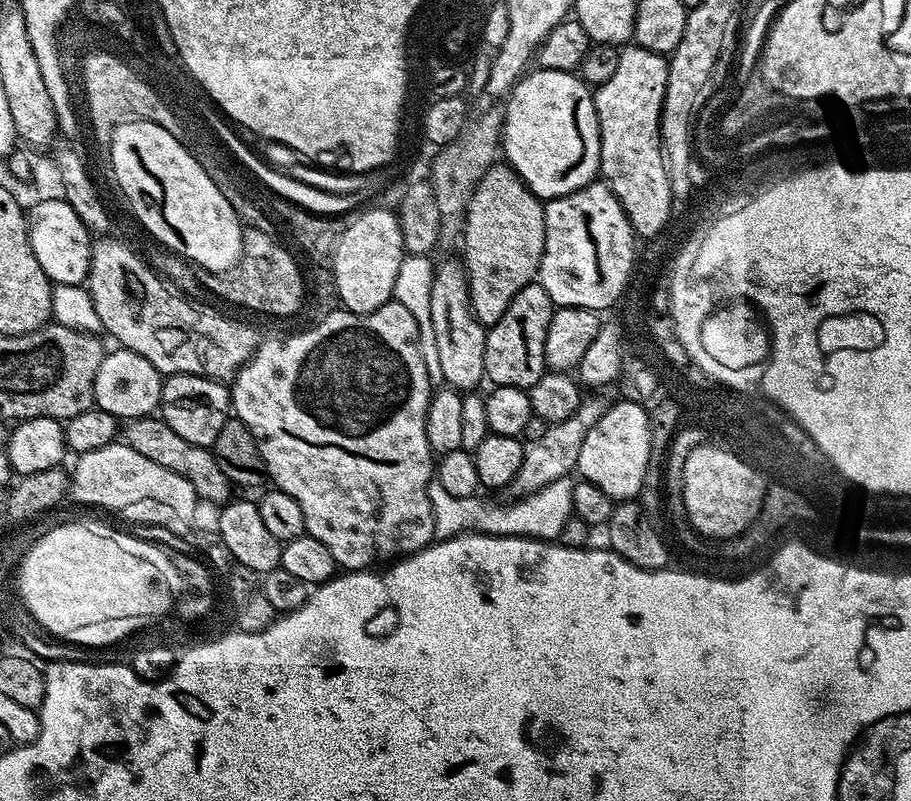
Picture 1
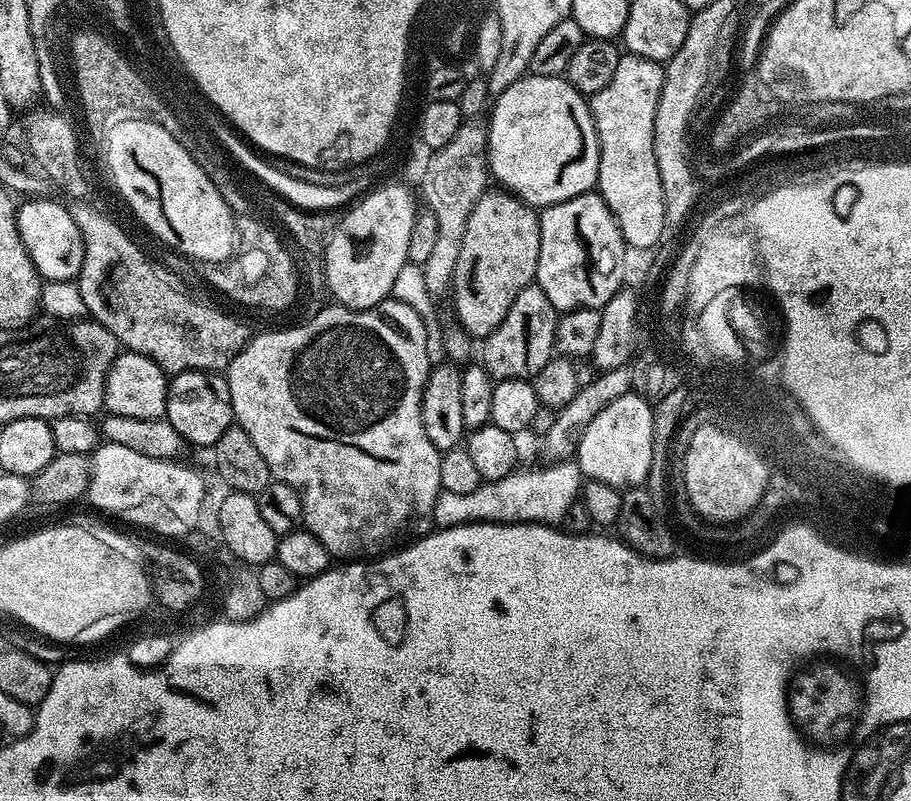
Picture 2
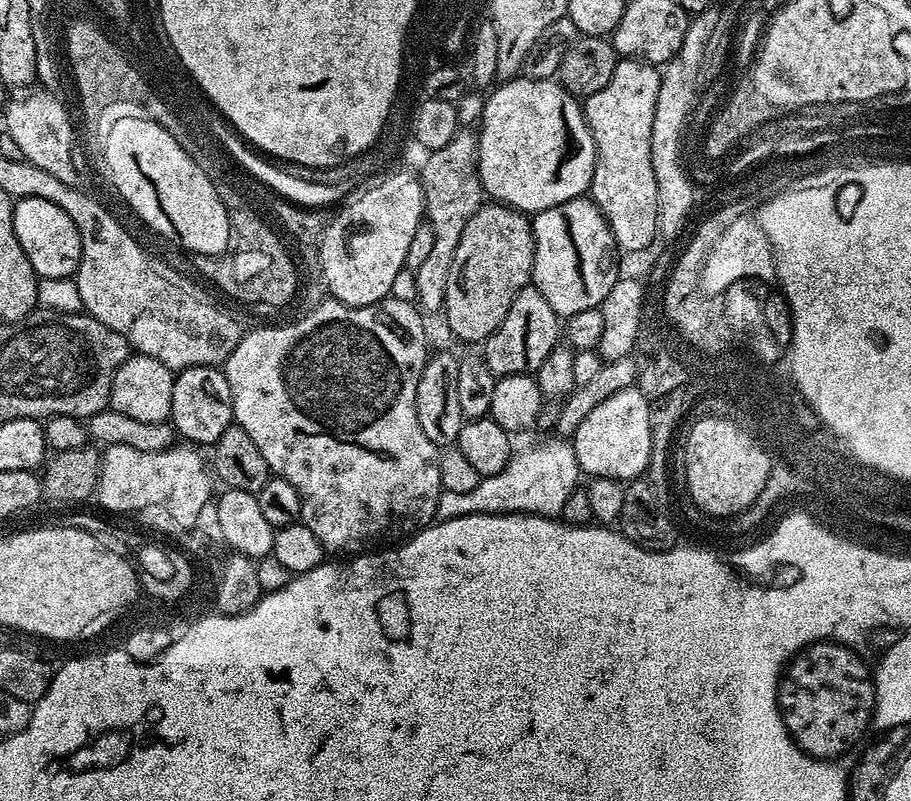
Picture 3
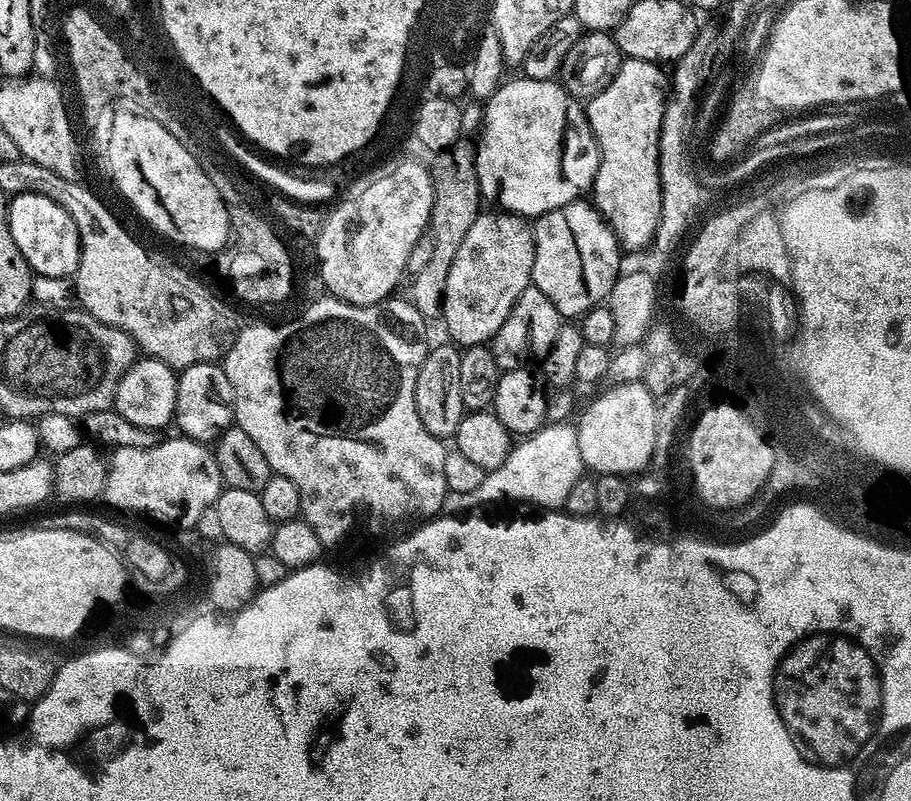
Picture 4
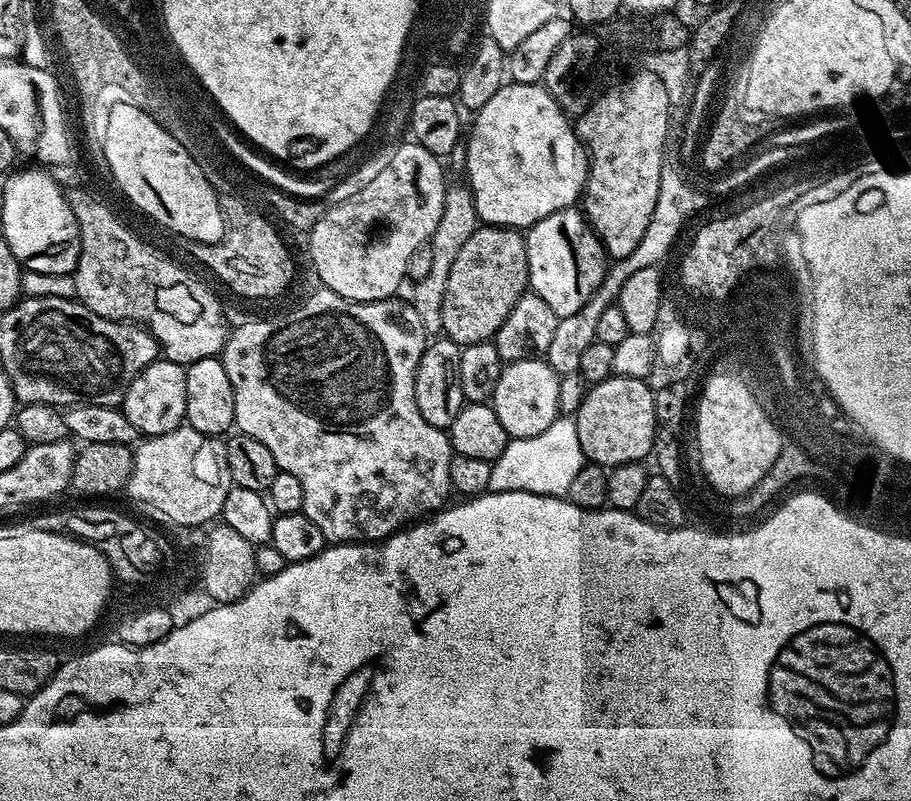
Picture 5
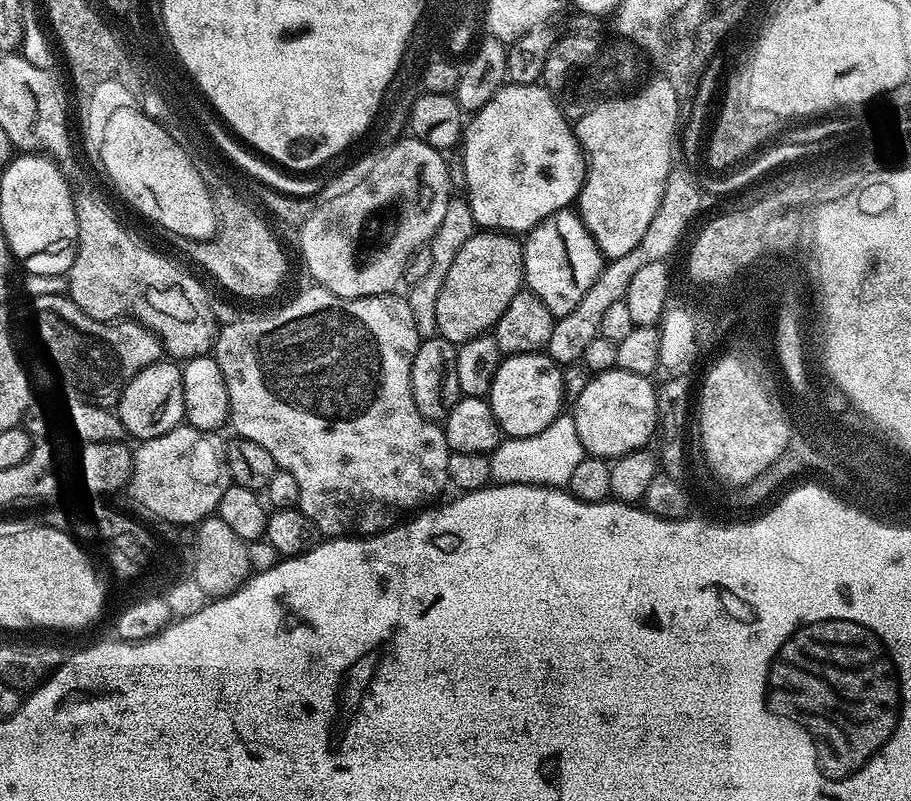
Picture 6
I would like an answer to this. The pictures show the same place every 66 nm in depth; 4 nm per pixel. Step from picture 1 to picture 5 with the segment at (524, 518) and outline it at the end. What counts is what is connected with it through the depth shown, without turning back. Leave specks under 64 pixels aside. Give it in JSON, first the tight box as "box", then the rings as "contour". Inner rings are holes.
{"box":[489,416,586,497],"contour":[[[557,416],[556,421],[542,434],[521,440],[509,439],[506,450],[492,461],[489,492],[533,492],[543,496],[567,497],[570,481],[582,470],[586,457],[582,442],[578,438],[575,419],[571,416]]]}

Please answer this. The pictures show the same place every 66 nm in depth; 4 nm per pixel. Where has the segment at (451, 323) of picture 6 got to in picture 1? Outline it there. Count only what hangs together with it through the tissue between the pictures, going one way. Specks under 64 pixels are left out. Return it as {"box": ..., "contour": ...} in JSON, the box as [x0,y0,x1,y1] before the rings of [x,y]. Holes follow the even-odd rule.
{"box":[464,162,546,326],"contour":[[[497,162],[482,174],[464,212],[464,273],[468,276],[469,306],[478,322],[491,326],[506,314],[514,294],[539,277],[546,246],[545,201],[524,185],[507,162]]]}

